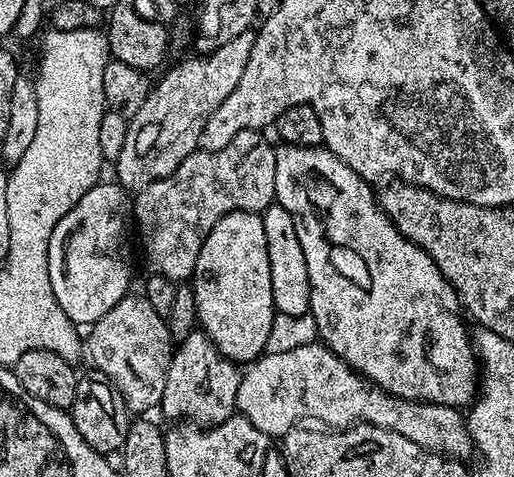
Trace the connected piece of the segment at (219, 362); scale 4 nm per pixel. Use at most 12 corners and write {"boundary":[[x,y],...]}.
{"boundary":[[203,332],[176,343],[159,407],[210,427],[234,417],[241,370]]}

